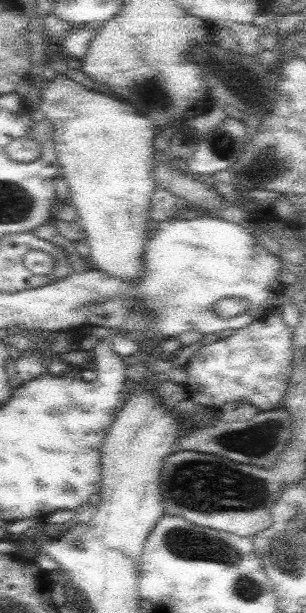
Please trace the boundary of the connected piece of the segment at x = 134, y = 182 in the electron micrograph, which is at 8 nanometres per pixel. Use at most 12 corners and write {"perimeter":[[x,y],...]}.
{"perimeter":[[64,73],[39,107],[91,266],[144,276],[158,128]]}

